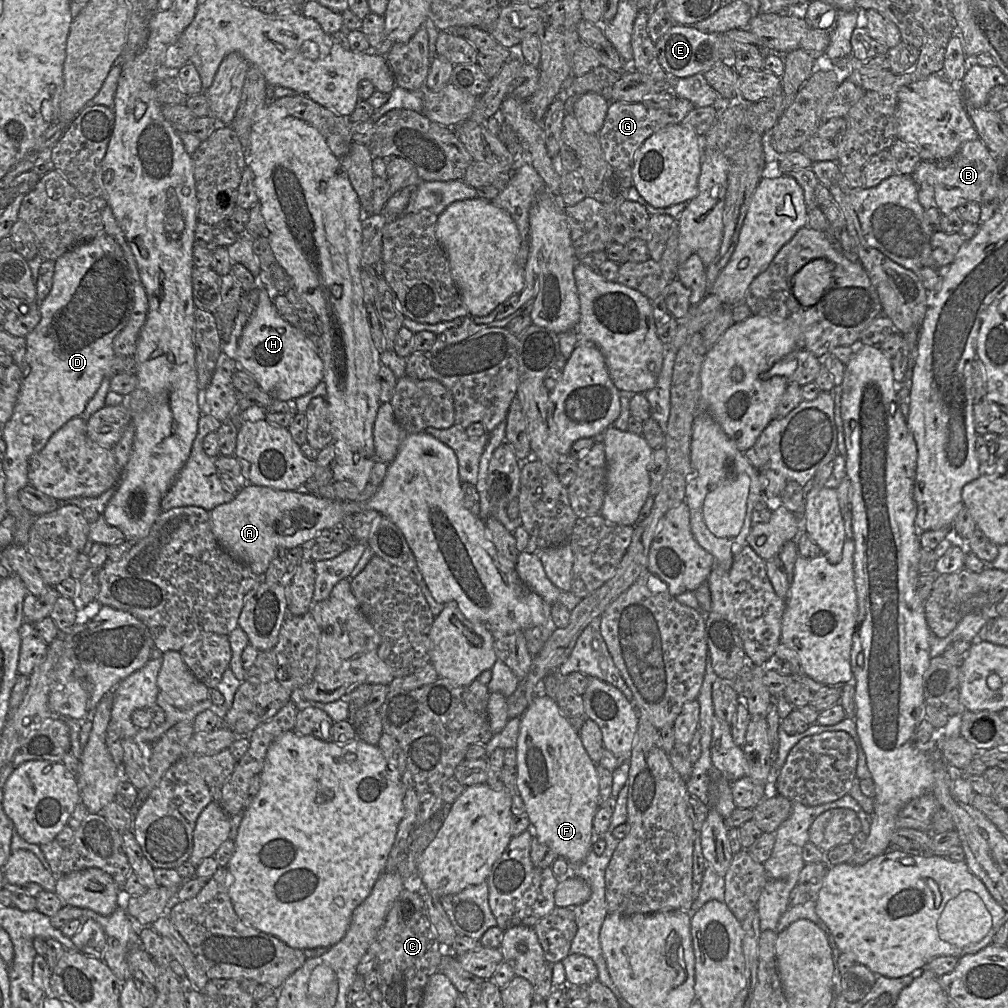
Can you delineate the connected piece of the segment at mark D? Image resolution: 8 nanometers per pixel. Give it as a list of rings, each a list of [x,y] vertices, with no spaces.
[[[105,232],[98,235],[93,240],[88,242],[81,243],[71,250],[67,251],[60,258],[55,261],[55,270],[53,277],[52,288],[48,294],[48,296],[39,303],[39,311],[40,311],[40,322],[38,325],[25,337],[26,339],[26,353],[24,359],[19,366],[21,371],[20,378],[20,389],[17,397],[17,401],[15,403],[13,414],[11,418],[8,420],[4,427],[3,431],[3,440],[6,444],[6,452],[4,454],[4,458],[2,460],[3,470],[6,476],[6,481],[4,485],[4,491],[6,496],[6,505],[8,514],[14,518],[13,524],[13,543],[19,546],[25,546],[29,539],[29,530],[31,525],[33,524],[35,515],[29,512],[23,505],[21,504],[18,493],[19,491],[29,484],[28,482],[28,461],[29,459],[36,453],[39,453],[47,444],[50,437],[58,431],[62,426],[64,426],[69,420],[79,417],[86,408],[86,405],[91,400],[91,398],[95,395],[97,390],[99,389],[102,380],[107,376],[107,371],[112,363],[112,360],[115,357],[115,352],[113,348],[113,342],[115,337],[125,328],[127,325],[131,314],[133,312],[133,308],[135,305],[135,291],[134,291],[134,280],[132,278],[128,263],[125,259],[124,252],[121,246],[116,242],[116,240]]]

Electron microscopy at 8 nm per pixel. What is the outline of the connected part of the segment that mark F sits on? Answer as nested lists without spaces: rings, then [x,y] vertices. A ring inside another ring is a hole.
[[[546,694],[533,697],[520,717],[520,729],[516,745],[517,790],[521,796],[530,820],[531,835],[550,847],[558,856],[571,863],[584,861],[592,850],[593,820],[599,808],[599,784],[596,764],[583,747],[579,733],[568,722],[555,699]]]

